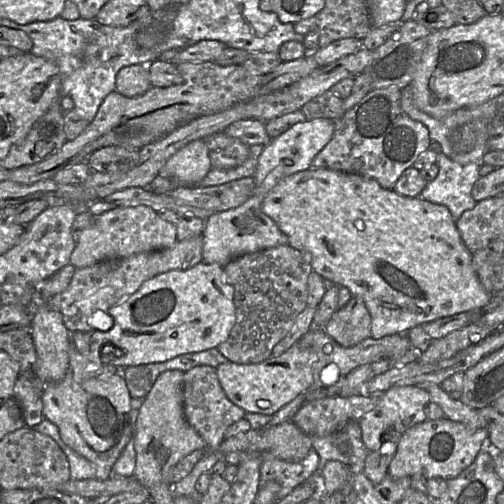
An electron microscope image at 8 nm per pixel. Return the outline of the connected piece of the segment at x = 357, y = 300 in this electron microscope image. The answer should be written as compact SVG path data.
M353 296L351 299L343 306L338 308L332 315L331 319L325 326L325 331L341 346L352 347L365 338L371 336L371 316L370 313L361 297Z

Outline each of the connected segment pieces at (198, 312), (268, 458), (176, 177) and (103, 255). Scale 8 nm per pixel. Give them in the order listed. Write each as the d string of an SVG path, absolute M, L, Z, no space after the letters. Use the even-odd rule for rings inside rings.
M202 261L187 270L170 270L146 280L135 293L106 313L113 318L114 324L108 331L91 332L88 370L102 369L104 373L116 373L118 369L130 366L165 362L182 354L217 348L228 339L235 325L234 288L225 281L223 266ZM107 344L120 349L114 350L111 361L103 363L101 349Z
M311 448L307 457L299 462L288 462L271 453L261 453L261 460L259 488L268 481L276 481L280 485L278 500L281 500L317 472L320 458Z
M205 139L194 140L178 150L160 169L159 176L182 186L199 186L212 169Z
M117 206L96 216L94 224L78 234L70 264L76 269L84 268L108 259L170 248L176 242L177 225L162 219L149 206Z

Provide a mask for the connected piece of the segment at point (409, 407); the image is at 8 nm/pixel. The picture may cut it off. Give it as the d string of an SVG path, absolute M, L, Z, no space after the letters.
M392 386L379 396L378 404L359 421L362 441L371 452L377 452L384 443L396 444L400 437L414 425L427 420L426 407L431 403L430 395L423 386Z

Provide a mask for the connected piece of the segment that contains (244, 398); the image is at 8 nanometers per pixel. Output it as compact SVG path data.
M297 343L279 356L272 356L260 363L236 364L228 362L216 369L219 382L228 399L246 413L273 416L280 409L304 394L314 383L310 365L310 351Z

